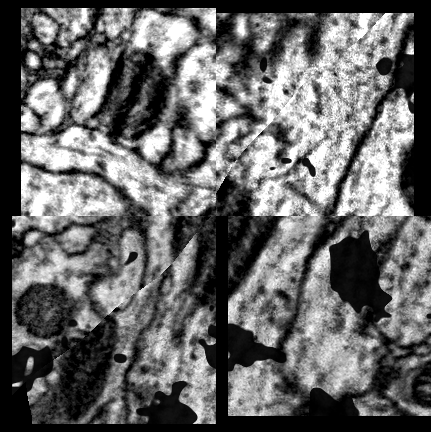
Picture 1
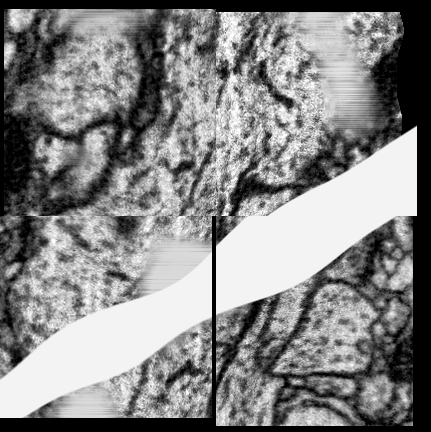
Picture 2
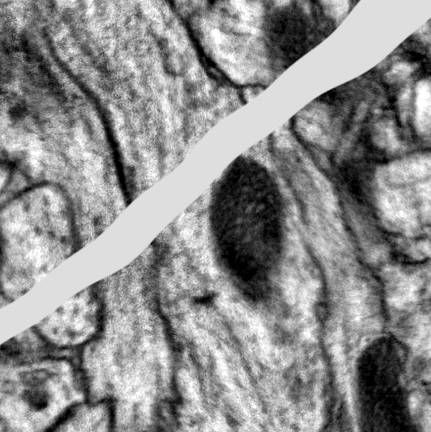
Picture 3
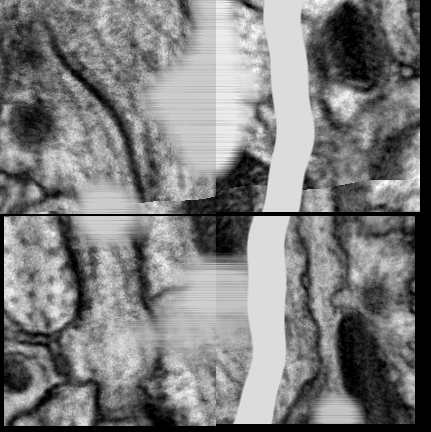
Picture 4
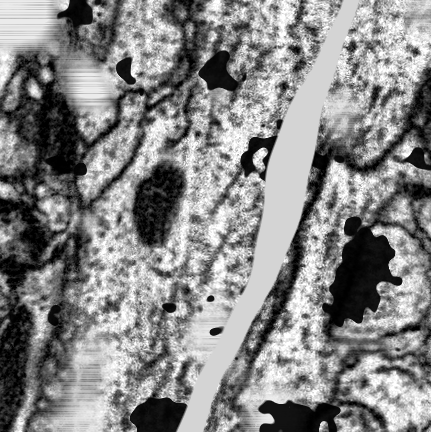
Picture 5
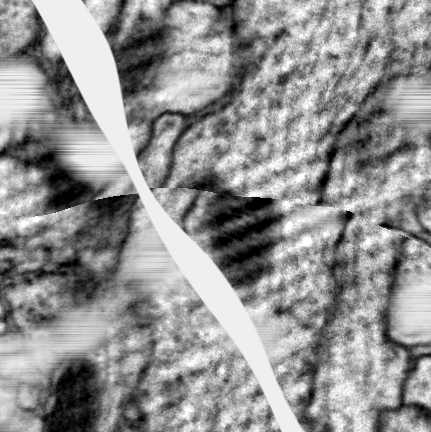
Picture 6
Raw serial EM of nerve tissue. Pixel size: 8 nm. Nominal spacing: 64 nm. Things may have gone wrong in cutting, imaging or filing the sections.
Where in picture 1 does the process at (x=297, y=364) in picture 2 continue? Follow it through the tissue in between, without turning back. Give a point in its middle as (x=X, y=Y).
(x=426, y=284)

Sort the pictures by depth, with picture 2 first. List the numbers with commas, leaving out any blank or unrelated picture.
2, 5, 6, 3, 4, 1

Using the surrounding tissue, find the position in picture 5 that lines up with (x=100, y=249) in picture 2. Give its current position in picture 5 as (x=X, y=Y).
(x=134, y=240)

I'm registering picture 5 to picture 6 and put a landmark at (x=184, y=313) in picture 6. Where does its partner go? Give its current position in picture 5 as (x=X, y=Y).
(x=116, y=271)

